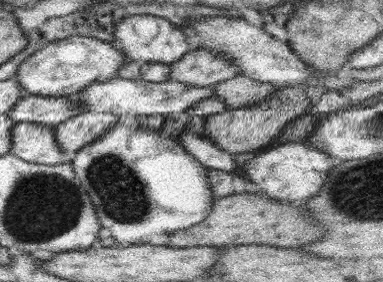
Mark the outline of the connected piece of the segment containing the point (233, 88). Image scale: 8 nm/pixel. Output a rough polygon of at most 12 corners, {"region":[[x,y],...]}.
{"region":[[238,75],[216,83],[230,109],[258,104],[273,84]]}

